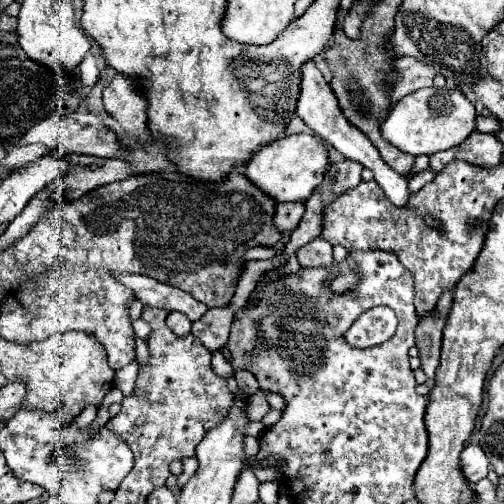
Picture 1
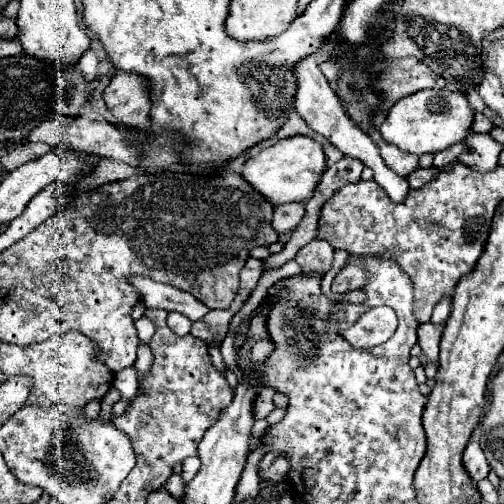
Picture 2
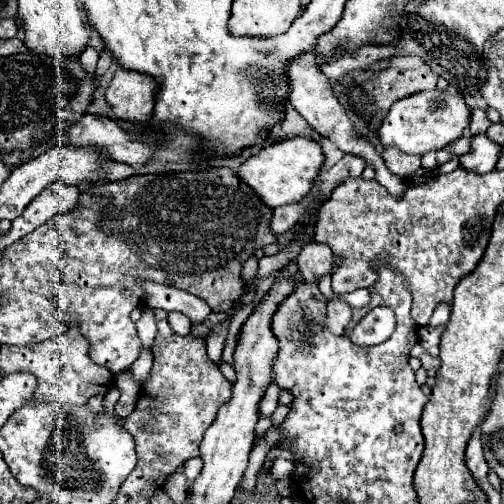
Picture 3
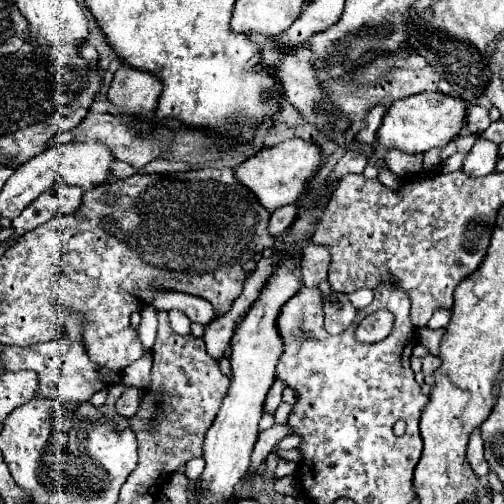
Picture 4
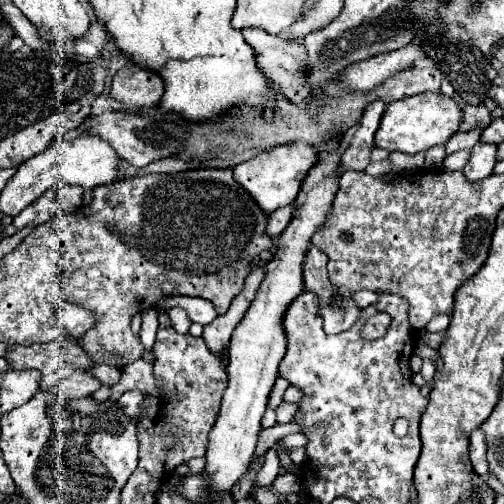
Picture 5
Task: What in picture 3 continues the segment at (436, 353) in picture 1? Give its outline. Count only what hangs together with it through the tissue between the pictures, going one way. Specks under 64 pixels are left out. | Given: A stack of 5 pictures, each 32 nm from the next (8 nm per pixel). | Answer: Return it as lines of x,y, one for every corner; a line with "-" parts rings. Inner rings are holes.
422,326
418,328
418,342
420,346
430,354
430,356
438,356
438,344
440,344
440,336
442,336
444,326

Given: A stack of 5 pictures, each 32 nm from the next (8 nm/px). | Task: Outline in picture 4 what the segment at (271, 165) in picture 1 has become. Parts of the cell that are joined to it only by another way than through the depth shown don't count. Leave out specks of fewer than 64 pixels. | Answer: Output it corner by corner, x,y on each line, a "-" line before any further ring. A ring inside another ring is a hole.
294,138
294,140
286,140
282,144
270,146
266,150
260,150
258,154
250,156
236,170
236,178
256,194
256,198
264,204
264,208
274,212
280,206
298,202
300,196
306,194
308,180
316,174
320,164
322,164
320,148
314,142

